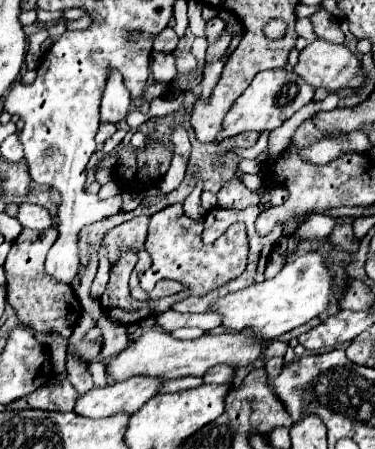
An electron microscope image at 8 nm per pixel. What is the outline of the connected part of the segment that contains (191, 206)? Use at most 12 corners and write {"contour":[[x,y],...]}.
{"contour":[[202,186],[184,202],[184,214],[194,220],[204,218],[206,210],[200,204]]}

